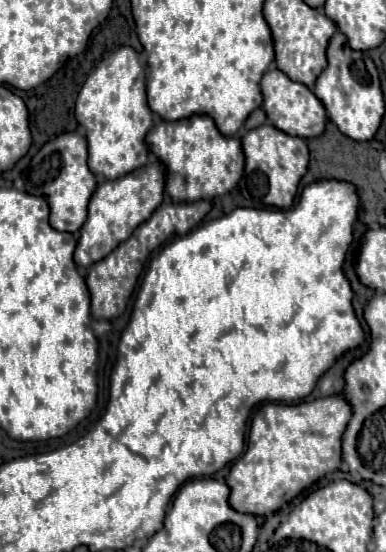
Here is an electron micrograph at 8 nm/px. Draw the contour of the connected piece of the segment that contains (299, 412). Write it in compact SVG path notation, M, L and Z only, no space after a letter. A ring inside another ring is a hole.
M331 395L297 405L283 405L283 403L261 405L251 419L251 431L249 431L251 441L247 445L247 451L233 463L225 479L231 489L229 505L239 513L247 513L255 517L267 515L279 511L285 503L289 503L295 495L299 495L305 487L315 483L319 477L327 475L329 471L335 471L341 463L341 433L345 431L349 419L351 419L351 409L343 395Z

